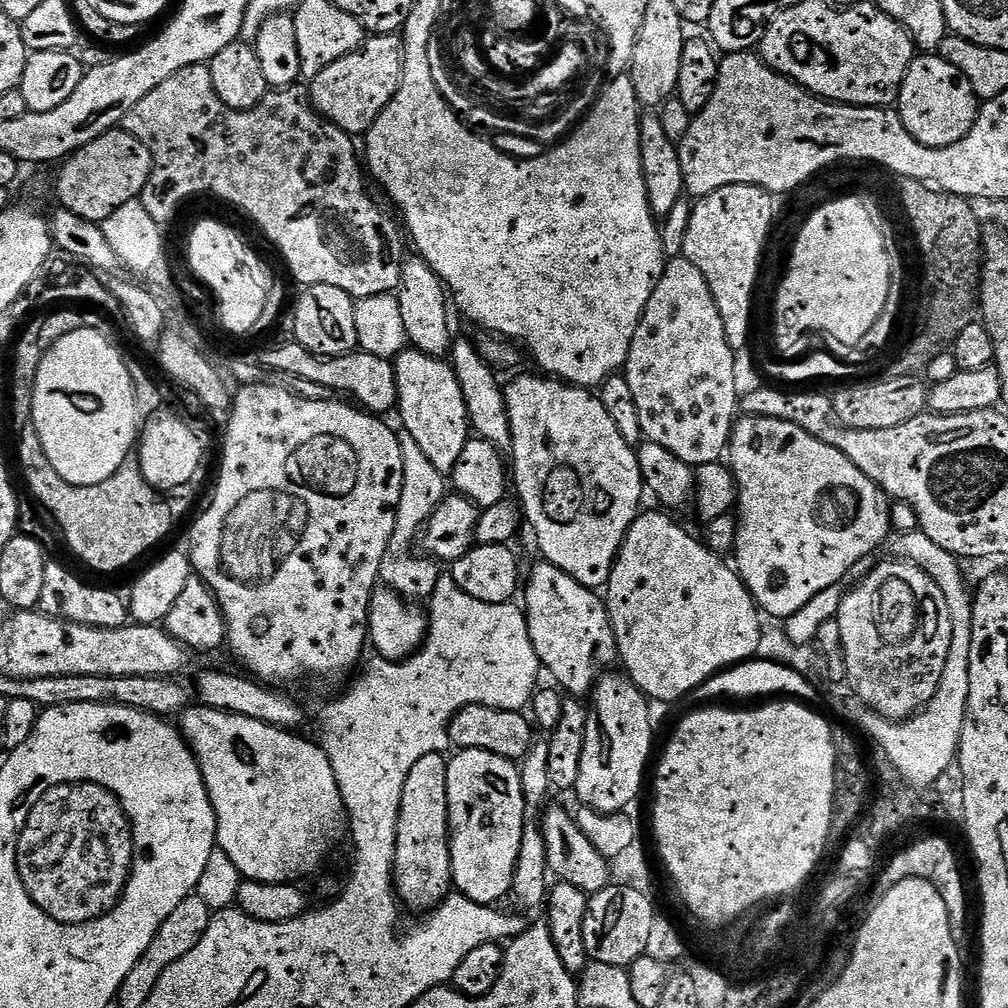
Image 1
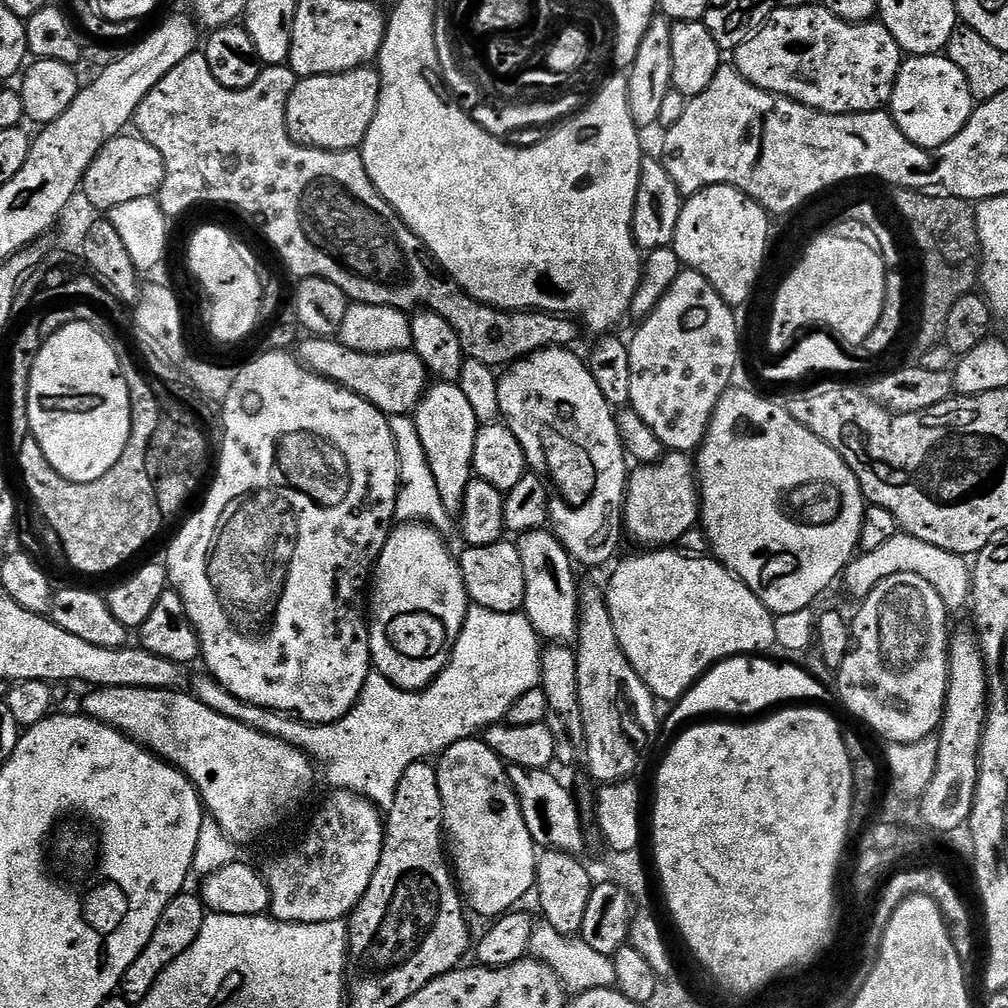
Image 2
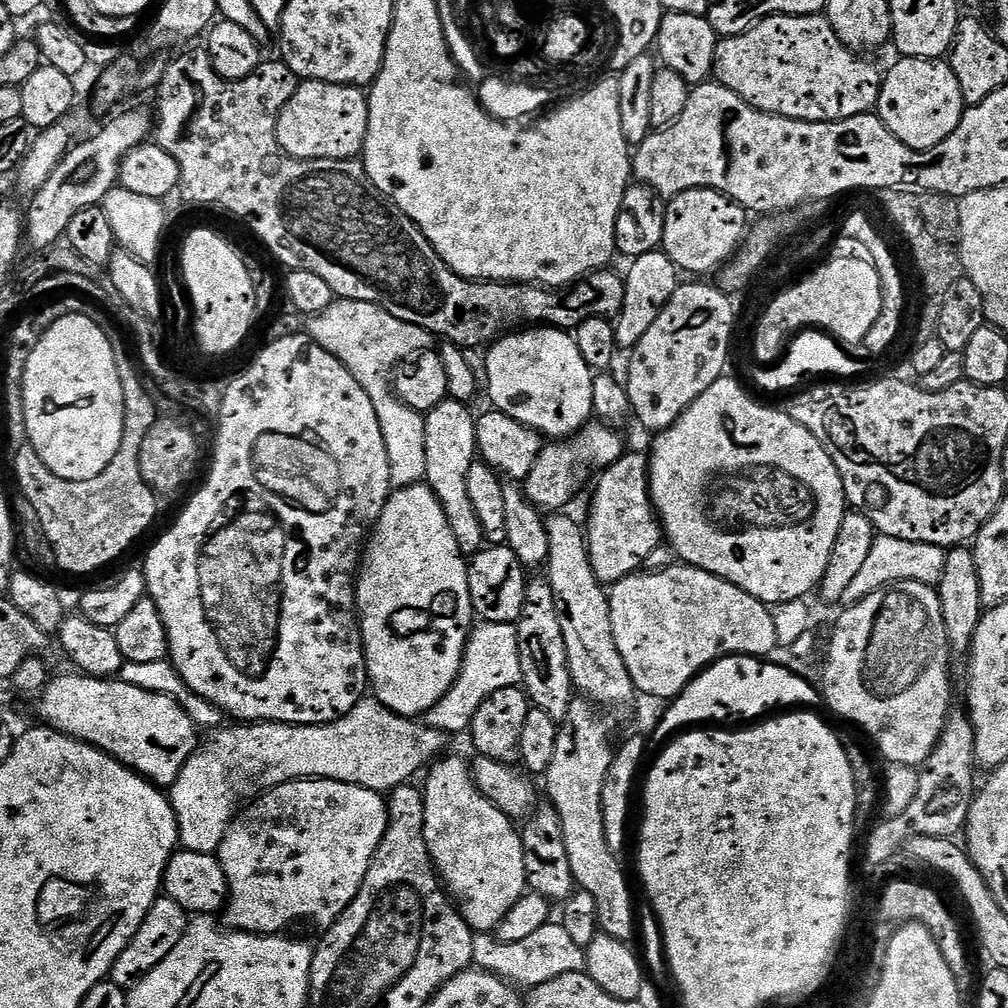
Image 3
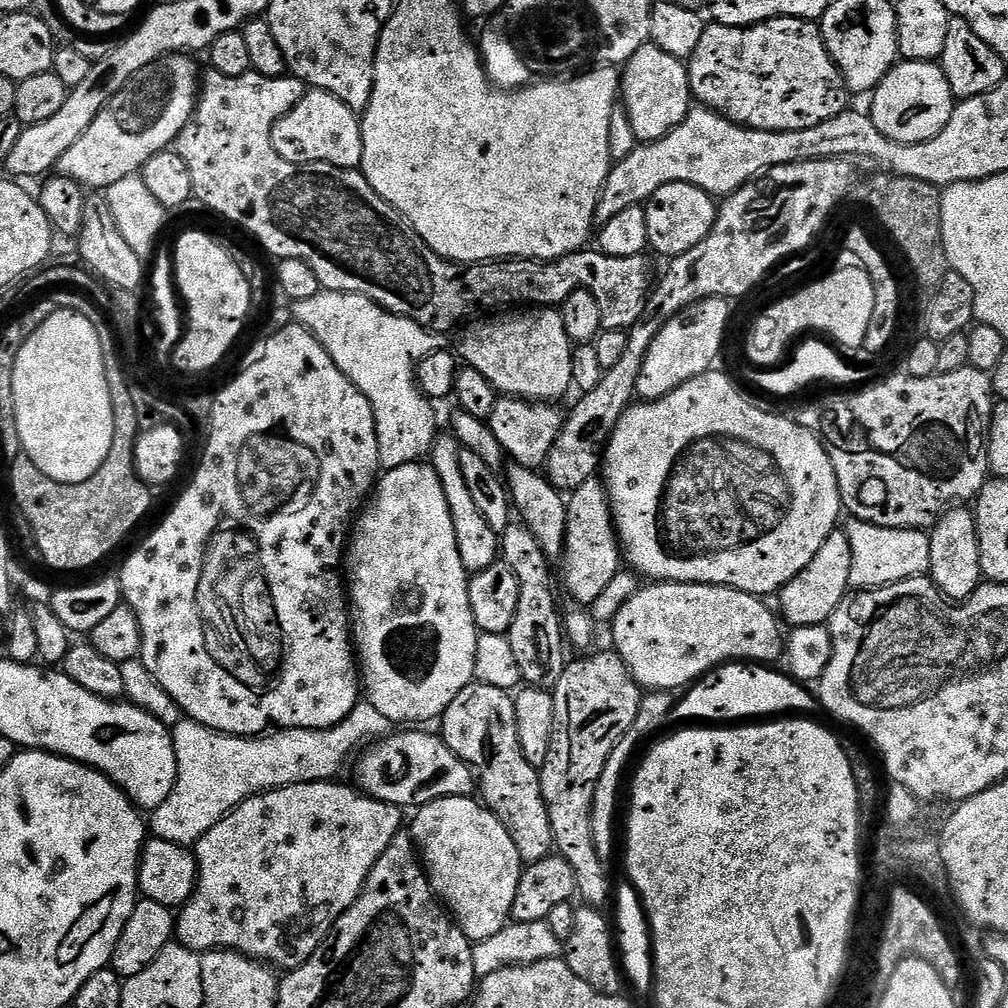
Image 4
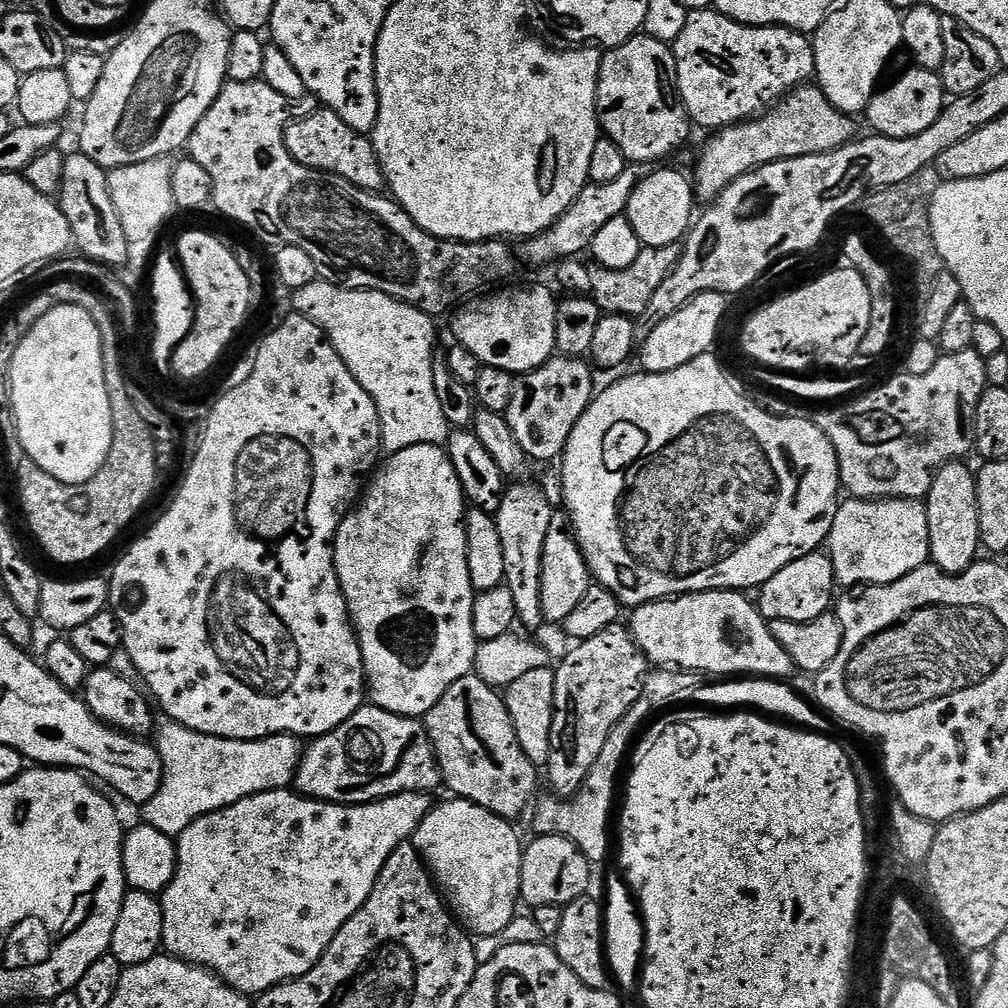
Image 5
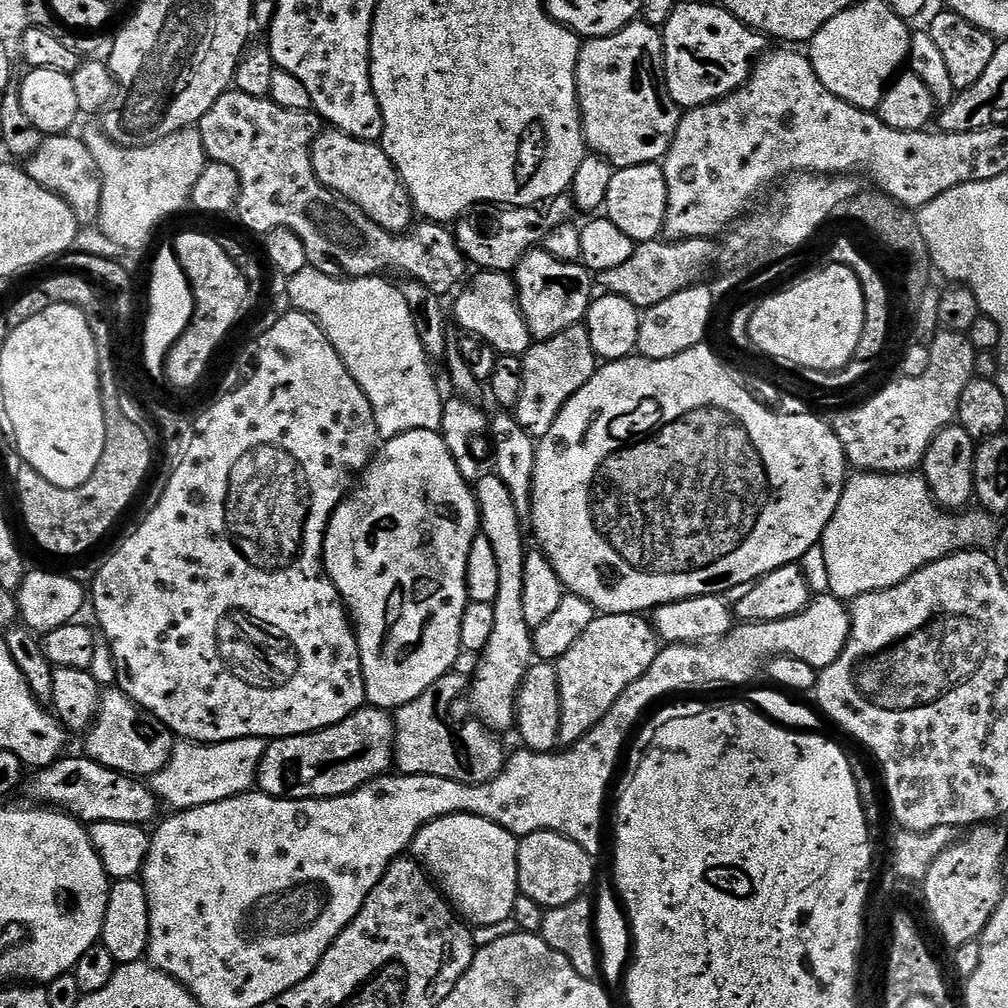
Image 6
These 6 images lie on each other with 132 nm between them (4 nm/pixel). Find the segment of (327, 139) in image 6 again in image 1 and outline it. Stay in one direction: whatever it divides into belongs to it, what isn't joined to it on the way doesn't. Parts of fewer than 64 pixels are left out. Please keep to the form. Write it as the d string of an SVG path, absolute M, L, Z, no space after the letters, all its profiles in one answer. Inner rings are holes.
M369 35L360 47L350 54L338 58L338 62L330 62L317 76L311 77L310 99L316 111L334 126L349 134L367 134L374 122L386 110L386 106L394 98L400 88L400 76L404 72L404 45L399 35L378 36Z

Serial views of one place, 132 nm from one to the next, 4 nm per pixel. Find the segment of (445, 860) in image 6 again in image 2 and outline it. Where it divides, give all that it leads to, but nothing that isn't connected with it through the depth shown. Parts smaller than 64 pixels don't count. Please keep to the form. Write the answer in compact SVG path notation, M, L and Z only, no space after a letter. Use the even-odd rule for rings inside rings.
M483 739L459 740L435 761L436 782L440 795L442 832L446 837L446 852L450 857L450 868L463 903L480 916L499 918L515 909L524 895L534 888L537 845L526 830L526 822L519 812L514 794L506 781L506 768Z

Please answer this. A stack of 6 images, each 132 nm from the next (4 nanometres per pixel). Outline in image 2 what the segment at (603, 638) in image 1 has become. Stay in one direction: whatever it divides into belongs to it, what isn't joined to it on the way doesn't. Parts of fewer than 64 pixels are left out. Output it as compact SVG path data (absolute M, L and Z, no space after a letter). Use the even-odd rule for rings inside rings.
M548 530L523 533L519 537L518 547L522 560L522 578L526 578L523 615L528 619L530 626L541 641L575 641L578 599L576 600L576 578L572 574L574 564L567 550Z

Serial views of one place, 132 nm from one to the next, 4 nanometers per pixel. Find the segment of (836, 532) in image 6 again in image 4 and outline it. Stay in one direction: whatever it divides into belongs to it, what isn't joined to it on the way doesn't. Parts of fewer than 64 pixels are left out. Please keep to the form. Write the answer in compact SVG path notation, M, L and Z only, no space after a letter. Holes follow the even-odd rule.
M855 518L847 521L846 531L850 542L850 582L849 589L871 590L885 588L888 584L897 584L900 580L909 580L915 576L925 575L930 568L930 540L927 531L918 528L887 528L867 524L865 520Z

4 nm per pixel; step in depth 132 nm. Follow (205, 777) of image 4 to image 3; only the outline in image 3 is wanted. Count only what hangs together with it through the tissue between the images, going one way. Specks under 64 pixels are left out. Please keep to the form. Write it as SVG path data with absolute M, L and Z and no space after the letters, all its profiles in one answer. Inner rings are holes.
M361 698L347 714L328 724L274 724L248 722L243 726L221 726L207 733L208 741L201 743L192 757L182 766L175 782L170 786L172 809L180 831L179 843L187 851L211 855L220 847L228 825L237 815L236 803L257 784L257 789L267 790L275 784L292 780L323 779L346 782L384 794L404 783L421 768L441 757L452 742L450 733L428 726L418 720L399 716L375 698Z

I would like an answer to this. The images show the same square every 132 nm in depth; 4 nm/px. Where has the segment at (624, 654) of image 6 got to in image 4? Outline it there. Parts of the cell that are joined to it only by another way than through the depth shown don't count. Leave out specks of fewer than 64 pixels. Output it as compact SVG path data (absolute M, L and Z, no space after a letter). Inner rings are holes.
M615 650L584 654L581 660L569 659L562 670L562 678L558 678L552 692L554 698L554 730L550 738L550 754L546 754L546 762L538 769L542 798L546 802L548 824L552 828L552 843L555 851L570 866L576 875L576 890L581 900L588 906L604 906L609 903L610 884L604 873L606 862L598 854L592 837L592 803L596 797L596 787L602 778L602 770L618 742L634 726L634 718L638 718L642 689L637 684L632 671L626 667L620 653Z

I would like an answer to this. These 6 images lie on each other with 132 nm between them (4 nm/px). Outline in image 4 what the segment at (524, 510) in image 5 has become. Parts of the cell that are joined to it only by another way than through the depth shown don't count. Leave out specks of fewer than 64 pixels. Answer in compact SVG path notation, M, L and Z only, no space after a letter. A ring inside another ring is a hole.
M523 522L515 523L509 523L500 536L500 555L503 563L508 564L510 570L514 570L520 587L518 610L506 635L510 642L510 650L514 650L514 659L518 661L523 683L534 688L552 690L555 689L558 678L562 678L562 670L566 663L566 633L562 627L562 612L556 609L556 596L552 593L553 565L542 546L538 544L538 538L530 534Z

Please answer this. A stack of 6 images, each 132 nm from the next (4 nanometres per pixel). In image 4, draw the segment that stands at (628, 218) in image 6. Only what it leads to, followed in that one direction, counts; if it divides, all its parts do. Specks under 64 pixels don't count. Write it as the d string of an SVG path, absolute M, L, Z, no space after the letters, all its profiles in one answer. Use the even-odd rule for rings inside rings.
M686 182L662 186L662 190L648 199L644 208L649 249L664 256L663 258L681 256L686 254L686 250L694 250L694 246L698 246L698 242L702 242L710 234L717 211L717 201L698 186L690 186Z

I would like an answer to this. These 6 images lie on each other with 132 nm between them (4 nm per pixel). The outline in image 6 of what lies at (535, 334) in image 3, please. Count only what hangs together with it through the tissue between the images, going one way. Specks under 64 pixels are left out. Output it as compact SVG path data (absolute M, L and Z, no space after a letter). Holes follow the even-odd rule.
M480 270L475 274L477 276L472 281L469 279L455 293L455 296L457 295L456 305L453 308L451 305L450 308L455 327L457 324L461 328L459 330L461 333L476 336L482 342L486 342L501 356L523 357L524 353L532 347L534 341L528 329L524 312L520 308L520 293L516 290L515 279L508 272Z

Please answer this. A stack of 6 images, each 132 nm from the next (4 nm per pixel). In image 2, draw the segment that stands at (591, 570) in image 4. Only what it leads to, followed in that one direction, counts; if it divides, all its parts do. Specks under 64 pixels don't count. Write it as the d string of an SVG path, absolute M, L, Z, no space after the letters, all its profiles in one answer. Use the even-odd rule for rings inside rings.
M669 451L658 463L637 467L629 475L628 488L624 491L622 524L638 543L644 544L640 546L648 550L674 546L697 527L699 519L700 494L694 462L689 455Z

